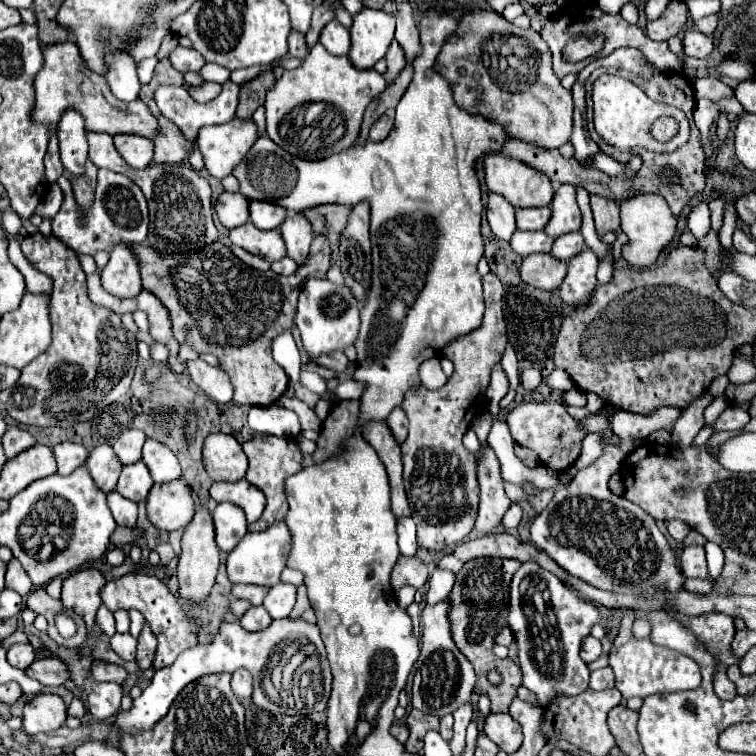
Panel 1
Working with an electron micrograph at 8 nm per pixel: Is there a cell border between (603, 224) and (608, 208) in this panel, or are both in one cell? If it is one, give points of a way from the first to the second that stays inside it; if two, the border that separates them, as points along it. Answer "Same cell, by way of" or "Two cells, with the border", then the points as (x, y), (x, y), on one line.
Same cell, by way of (605, 216)

